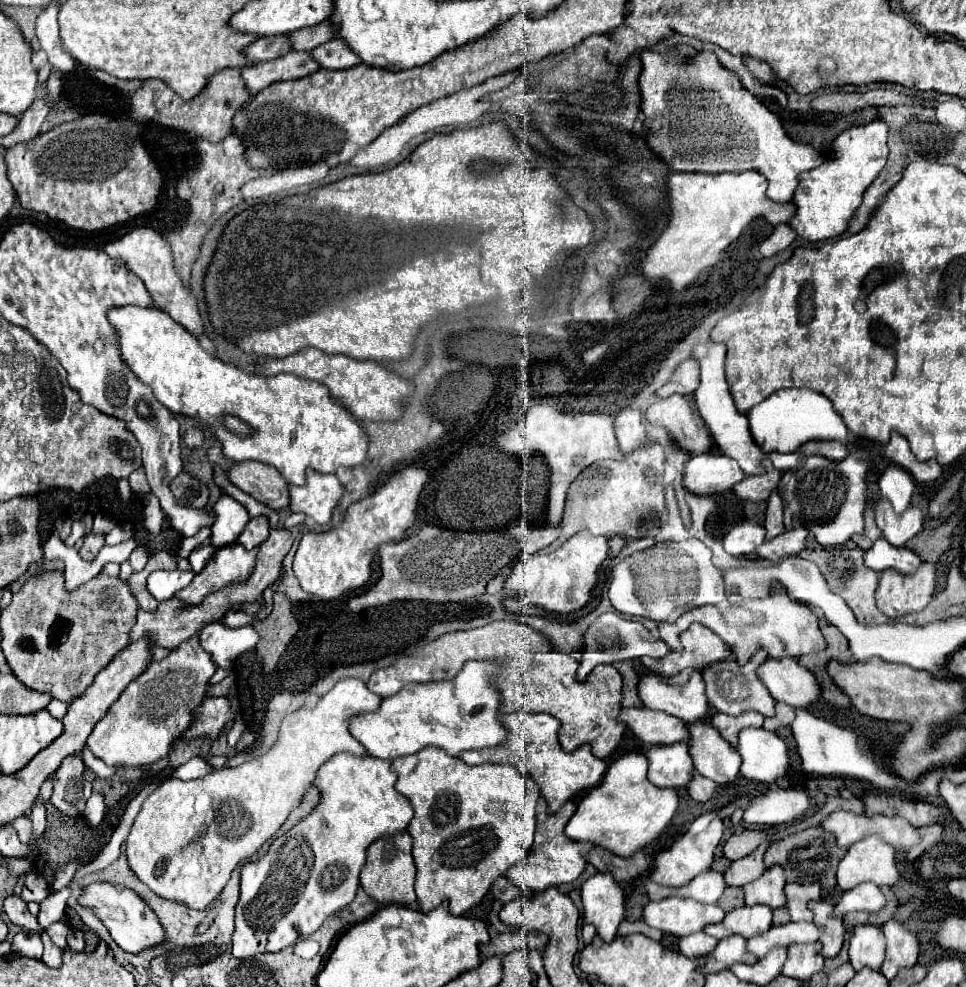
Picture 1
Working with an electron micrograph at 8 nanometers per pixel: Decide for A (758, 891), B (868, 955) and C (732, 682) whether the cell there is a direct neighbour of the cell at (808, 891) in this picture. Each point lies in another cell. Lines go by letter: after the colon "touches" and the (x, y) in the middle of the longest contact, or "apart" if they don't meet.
A: touches (785, 894)
B: apart
C: apart

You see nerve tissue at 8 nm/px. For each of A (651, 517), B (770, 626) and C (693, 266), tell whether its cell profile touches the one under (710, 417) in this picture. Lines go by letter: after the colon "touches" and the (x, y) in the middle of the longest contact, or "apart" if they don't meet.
A: apart
B: apart
C: apart

